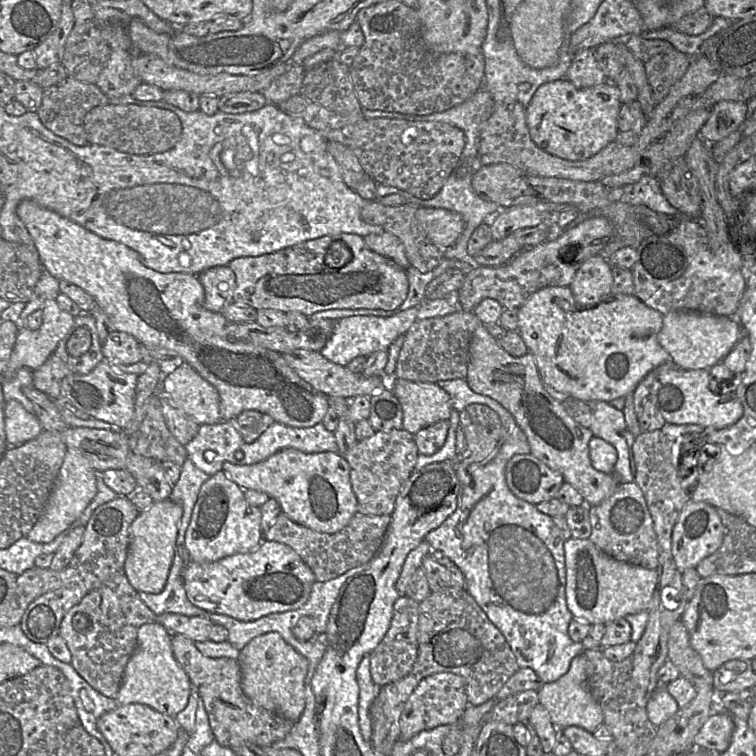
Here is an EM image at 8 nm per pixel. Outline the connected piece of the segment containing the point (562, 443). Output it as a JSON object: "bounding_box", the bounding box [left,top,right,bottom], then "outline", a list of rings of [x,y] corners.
{"bounding_box":[465,325,619,506],"outline":[[[485,325],[479,326],[473,333],[469,349],[468,371],[465,380],[472,391],[488,396],[499,402],[514,417],[517,425],[526,435],[530,446],[530,453],[546,464],[549,468],[559,472],[564,482],[575,487],[590,506],[600,504],[608,498],[618,487],[619,480],[612,474],[596,470],[589,457],[589,441],[594,436],[590,428],[583,427],[575,422],[565,411],[562,402],[553,398],[538,372],[535,358],[528,351],[522,357],[513,357],[506,352],[490,335]]]}

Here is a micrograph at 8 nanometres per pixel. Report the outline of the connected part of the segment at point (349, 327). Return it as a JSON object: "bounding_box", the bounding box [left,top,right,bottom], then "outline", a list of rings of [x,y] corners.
{"bounding_box":[320,306,419,365],"outline":[[[419,306],[403,312],[397,312],[390,317],[378,316],[352,316],[337,320],[332,335],[320,353],[329,361],[341,365],[348,365],[359,356],[370,356],[381,350],[387,350],[389,345],[400,335],[404,335],[416,322]]]}

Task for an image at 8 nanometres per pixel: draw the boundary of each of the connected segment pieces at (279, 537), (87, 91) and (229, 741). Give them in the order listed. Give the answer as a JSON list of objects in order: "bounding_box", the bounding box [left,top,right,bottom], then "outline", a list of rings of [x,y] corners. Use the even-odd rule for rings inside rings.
[{"bounding_box":[263,512,390,582],"outline":[[[357,512],[343,529],[334,534],[326,534],[298,524],[281,513],[263,534],[263,539],[292,548],[312,570],[316,582],[325,582],[359,565],[370,563],[382,546],[390,523],[390,515],[371,516]]]},{"bounding_box":[36,77,109,146],"outline":[[[67,77],[43,91],[42,103],[36,111],[42,124],[55,135],[76,146],[88,145],[84,129],[84,119],[89,111],[98,106],[109,104],[109,97],[95,84],[80,82]]]},{"bounding_box":[171,634,293,749],"outline":[[[182,634],[172,635],[171,647],[176,661],[186,672],[192,685],[197,687],[214,740],[221,746],[236,749],[245,744],[255,744],[263,748],[285,739],[290,733],[293,722],[257,706],[243,693],[241,668],[237,660],[206,657],[197,649],[194,641]]]}]

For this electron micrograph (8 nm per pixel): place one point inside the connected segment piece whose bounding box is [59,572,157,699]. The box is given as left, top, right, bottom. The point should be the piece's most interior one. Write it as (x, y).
(101, 631)

